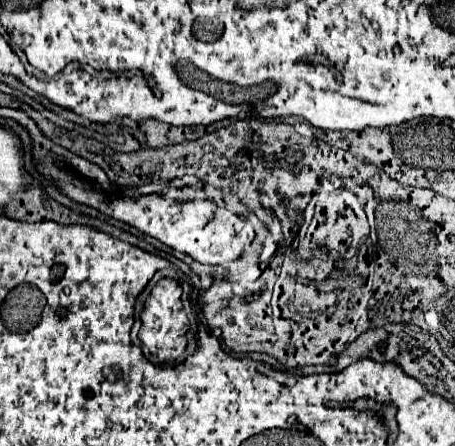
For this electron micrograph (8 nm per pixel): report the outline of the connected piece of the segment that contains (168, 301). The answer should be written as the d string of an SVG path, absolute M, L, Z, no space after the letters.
M161 278L151 294L145 298L145 304L141 308L141 330L139 330L139 340L143 346L159 358L159 362L173 362L177 360L185 348L187 348L187 332L189 332L189 318L183 310L181 302L183 288L177 280L173 278Z

